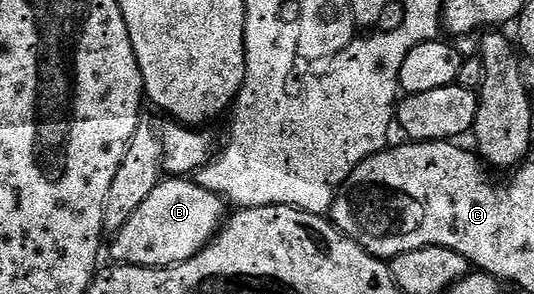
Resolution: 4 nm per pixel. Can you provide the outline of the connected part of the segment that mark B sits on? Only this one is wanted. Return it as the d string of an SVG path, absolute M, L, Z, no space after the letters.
M164 179L159 182L157 187L153 187L153 195L149 195L149 199L145 199L145 203L141 203L141 207L137 207L137 211L133 211L129 223L125 223L125 227L121 227L121 231L110 238L109 249L111 245L112 257L110 260L121 265L139 265L143 269L161 269L169 265L180 265L182 261L188 261L196 257L213 240L225 221L223 208L225 208L225 202L222 197L218 197L213 191L207 191L205 187L201 187L193 179Z

